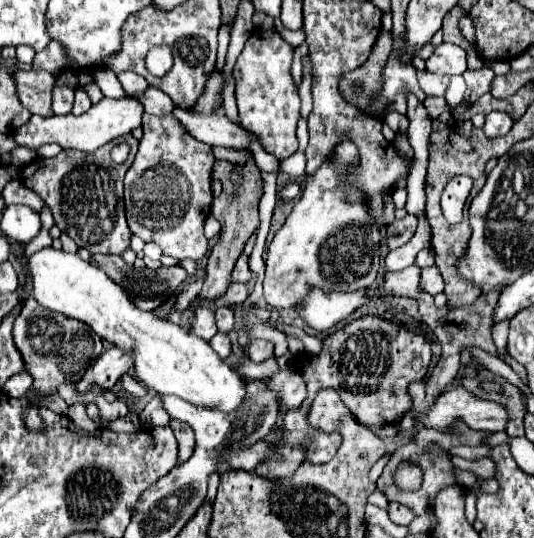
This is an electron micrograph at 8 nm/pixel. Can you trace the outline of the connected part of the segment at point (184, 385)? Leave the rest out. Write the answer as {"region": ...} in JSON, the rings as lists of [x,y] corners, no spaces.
{"region":[[[43,248],[29,258],[29,268],[33,274],[33,298],[43,308],[61,312],[69,318],[85,322],[103,340],[121,348],[125,354],[131,354],[137,378],[141,382],[145,382],[145,386],[155,390],[157,394],[173,394],[173,396],[179,396],[197,406],[217,406],[219,410],[235,410],[235,406],[239,406],[239,402],[243,400],[243,394],[245,394],[243,380],[231,370],[231,366],[227,366],[217,356],[217,352],[203,338],[189,334],[179,324],[175,324],[167,318],[159,318],[153,312],[137,308],[129,300],[129,296],[123,292],[123,288],[119,284],[115,284],[95,264],[81,260],[77,254],[67,254],[63,250],[55,250],[55,248]]]}

